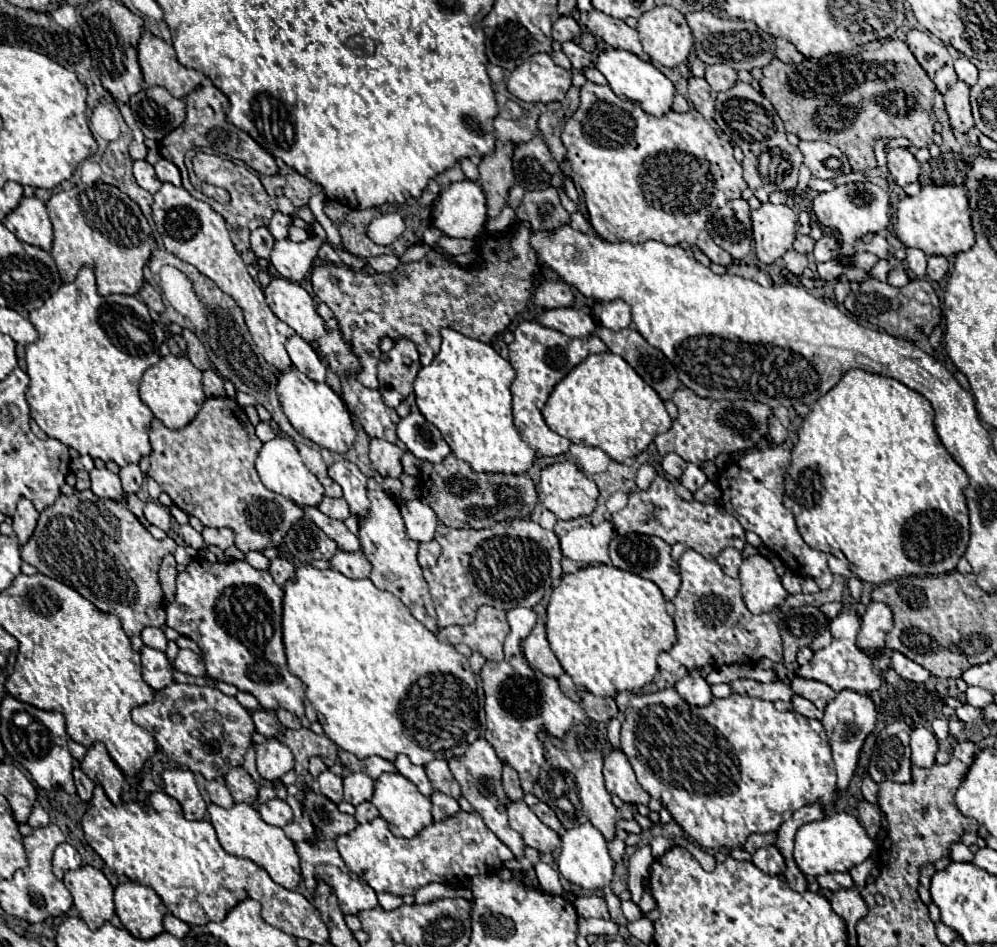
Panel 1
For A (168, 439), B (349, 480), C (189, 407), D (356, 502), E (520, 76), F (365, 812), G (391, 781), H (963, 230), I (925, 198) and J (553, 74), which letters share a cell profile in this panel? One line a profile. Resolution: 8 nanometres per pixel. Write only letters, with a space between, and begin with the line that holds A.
A
B D
C
E J
F
G
H I

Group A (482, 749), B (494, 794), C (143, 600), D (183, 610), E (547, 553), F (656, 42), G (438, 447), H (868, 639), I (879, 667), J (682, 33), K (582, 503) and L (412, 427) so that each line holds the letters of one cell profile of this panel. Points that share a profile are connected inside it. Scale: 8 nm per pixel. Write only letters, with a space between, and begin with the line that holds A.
A B
C
D
E
F J
G L
H
I
K

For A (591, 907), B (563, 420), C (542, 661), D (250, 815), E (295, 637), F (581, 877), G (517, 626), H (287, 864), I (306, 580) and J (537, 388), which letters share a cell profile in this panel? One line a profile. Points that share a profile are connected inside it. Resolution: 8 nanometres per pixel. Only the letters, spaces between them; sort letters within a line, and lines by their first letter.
A
B
C
D H
E I
F
G
J

